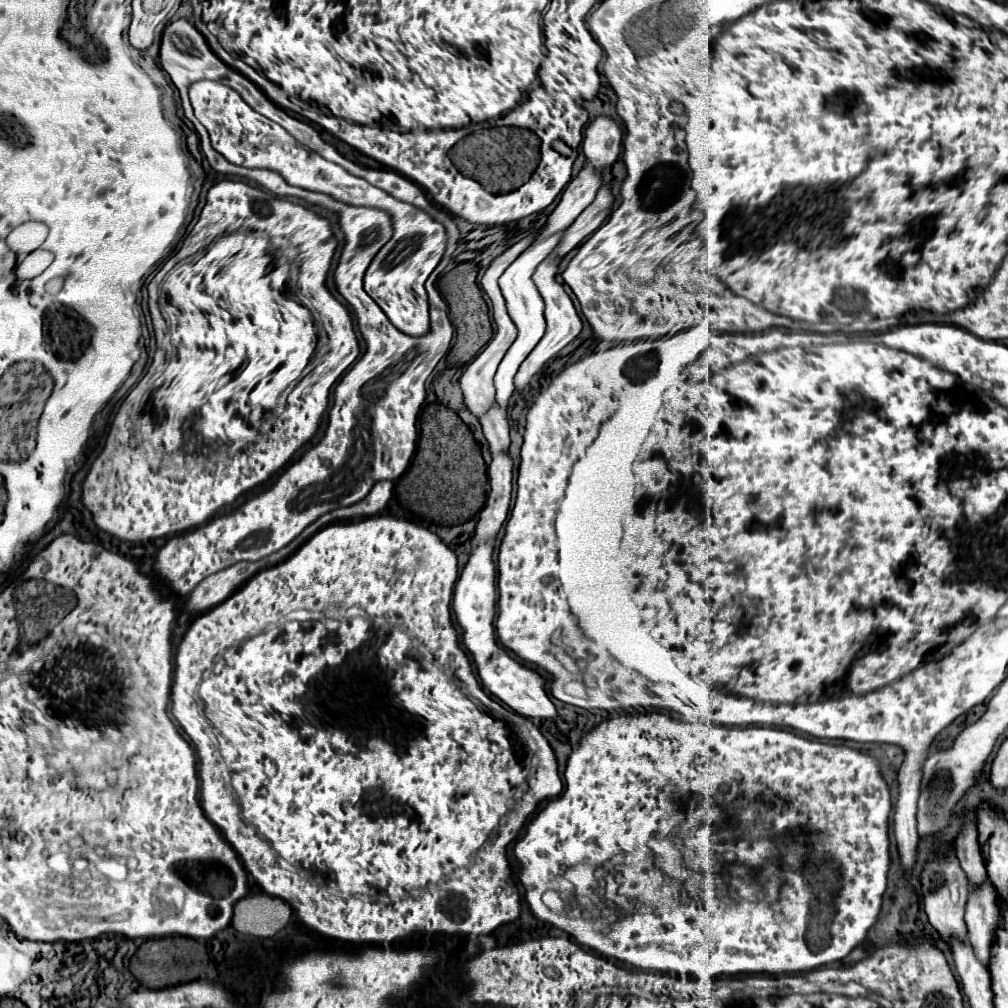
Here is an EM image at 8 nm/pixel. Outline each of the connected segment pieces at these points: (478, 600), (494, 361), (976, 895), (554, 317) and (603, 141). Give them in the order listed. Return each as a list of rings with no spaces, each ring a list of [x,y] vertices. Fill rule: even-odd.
[[[495,540],[481,542],[469,556],[469,562],[459,576],[455,584],[453,594],[453,614],[457,626],[463,630],[461,642],[465,650],[473,656],[473,662],[477,664],[479,678],[493,696],[497,696],[501,702],[505,702],[509,708],[513,708],[517,714],[527,718],[553,718],[557,714],[549,692],[547,692],[547,680],[527,666],[523,666],[519,660],[511,658],[503,646],[497,644],[495,636],[495,602],[497,602],[497,590],[495,590],[495,562],[493,562],[493,550]]]
[[[533,232],[531,236],[519,240],[519,242],[513,244],[511,248],[507,248],[501,256],[497,256],[497,258],[491,262],[491,266],[485,270],[485,274],[483,274],[483,278],[481,278],[481,286],[483,286],[487,298],[489,298],[491,304],[493,304],[493,320],[495,320],[495,324],[497,324],[497,332],[495,332],[493,340],[483,348],[483,352],[467,366],[465,374],[463,374],[461,380],[459,380],[461,390],[463,390],[463,394],[465,394],[465,404],[469,406],[469,410],[471,410],[477,418],[481,418],[481,414],[491,408],[491,402],[493,402],[493,398],[495,398],[493,376],[495,376],[497,366],[499,366],[499,362],[503,360],[505,352],[509,350],[509,346],[511,346],[511,344],[515,342],[515,338],[517,338],[517,328],[515,328],[515,324],[511,322],[511,318],[509,318],[509,314],[507,314],[505,300],[503,300],[503,296],[501,296],[501,290],[499,290],[499,286],[497,286],[497,280],[499,280],[499,276],[507,270],[507,266],[509,266],[511,262],[515,262],[517,256],[521,256],[521,254],[527,250],[527,246],[531,246],[531,244],[535,242],[535,238],[537,238],[537,232]]]
[[[983,880],[981,884],[969,886],[969,898],[965,904],[967,938],[973,944],[977,958],[987,966],[987,954],[991,946],[991,926],[995,926],[995,900],[997,892],[993,884]]]
[[[551,254],[547,260],[543,260],[543,262],[539,264],[539,268],[537,268],[535,274],[533,274],[533,282],[535,282],[541,298],[545,300],[547,332],[545,332],[545,336],[539,340],[539,344],[533,348],[533,352],[523,360],[523,364],[521,364],[521,368],[519,368],[519,374],[515,376],[515,388],[517,388],[517,390],[523,390],[523,388],[529,384],[529,380],[533,378],[533,374],[537,374],[549,358],[553,358],[563,346],[567,346],[567,344],[581,332],[581,318],[577,316],[577,310],[575,310],[575,306],[573,306],[571,298],[565,294],[563,286],[555,280],[555,274],[557,274],[561,262],[563,262],[563,256]]]
[[[597,116],[585,128],[583,152],[587,156],[587,166],[593,166],[597,170],[611,166],[621,152],[621,140],[623,130],[617,120],[609,116]]]

